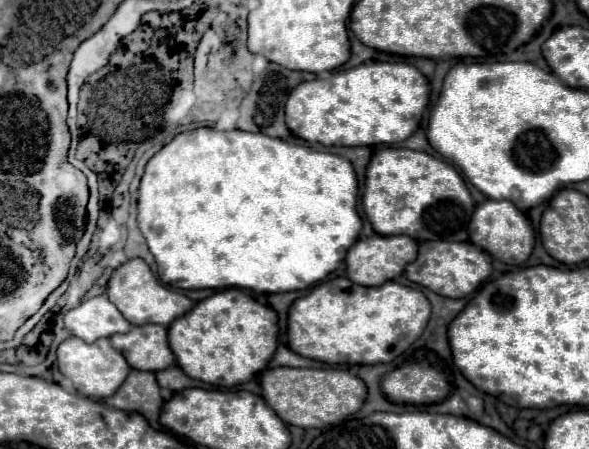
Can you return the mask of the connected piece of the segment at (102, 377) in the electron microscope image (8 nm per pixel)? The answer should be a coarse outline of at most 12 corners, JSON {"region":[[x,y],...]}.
{"region":[[71,336],[59,370],[93,400],[113,396],[131,372],[109,338]]}

